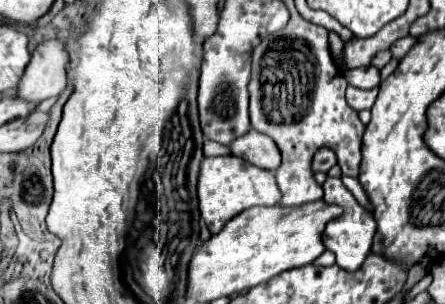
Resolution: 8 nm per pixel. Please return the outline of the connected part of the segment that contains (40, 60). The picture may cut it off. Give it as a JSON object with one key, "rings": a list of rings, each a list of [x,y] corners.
{"rings":[[[62,39],[42,41],[34,53],[18,87],[18,97],[26,101],[44,101],[56,97],[66,87],[68,51]]]}

